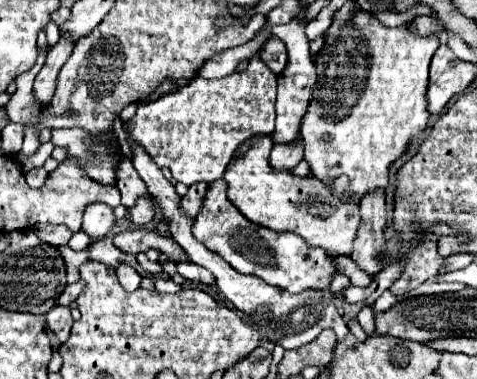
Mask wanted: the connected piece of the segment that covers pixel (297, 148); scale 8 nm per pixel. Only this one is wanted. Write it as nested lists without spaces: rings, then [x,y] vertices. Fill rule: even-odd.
[[[295,141],[289,145],[275,145],[271,151],[271,167],[277,171],[293,169],[303,159],[303,141]]]

